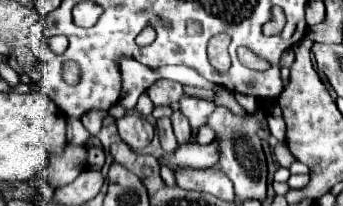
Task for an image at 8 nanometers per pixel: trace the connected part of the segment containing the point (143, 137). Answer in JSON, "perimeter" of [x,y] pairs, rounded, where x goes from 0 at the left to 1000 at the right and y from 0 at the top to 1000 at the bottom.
{"perimeter":[[[402,549],[362,558],[338,587],[338,607],[356,684],[373,694],[385,723],[414,723],[443,684],[443,636],[420,617],[420,578]]]}

